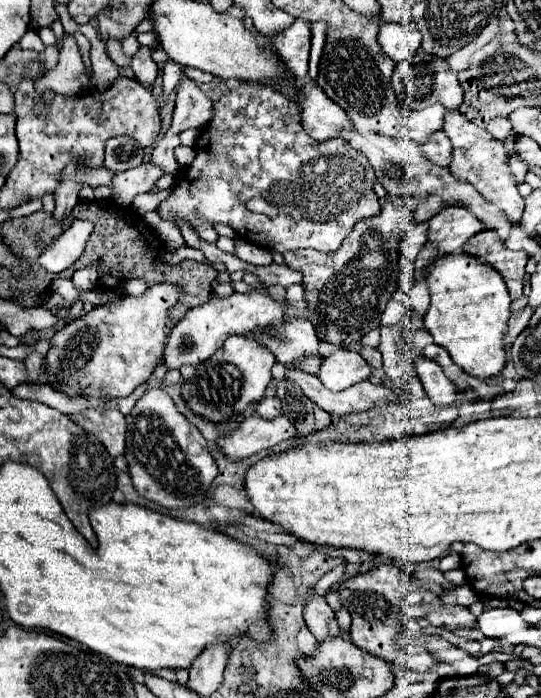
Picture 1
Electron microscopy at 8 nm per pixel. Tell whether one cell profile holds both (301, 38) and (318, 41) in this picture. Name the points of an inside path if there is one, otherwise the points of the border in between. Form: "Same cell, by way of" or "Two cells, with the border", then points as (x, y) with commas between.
Two cells, with the border (307, 80), (312, 38), (311, 23)

